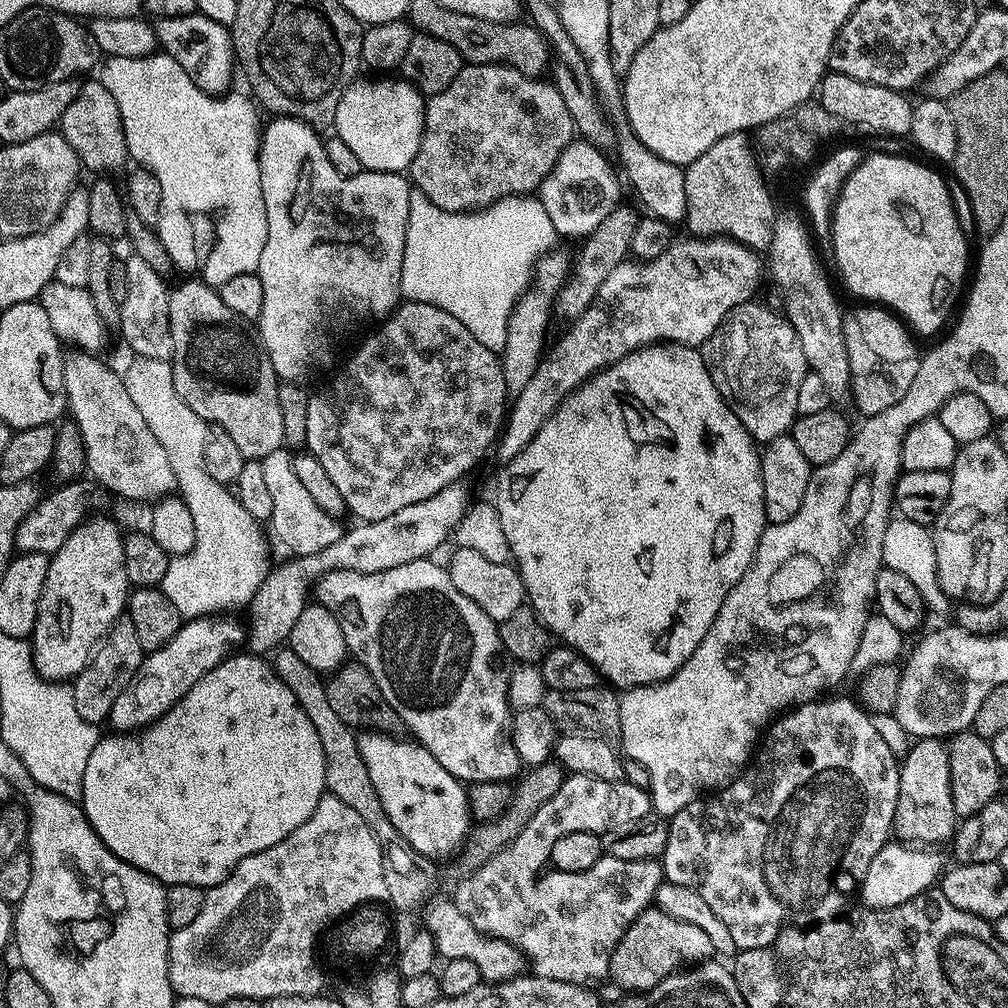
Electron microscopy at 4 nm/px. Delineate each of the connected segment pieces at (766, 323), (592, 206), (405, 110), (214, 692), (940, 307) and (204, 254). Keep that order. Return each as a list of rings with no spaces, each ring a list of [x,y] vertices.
[[[749,302],[740,304],[710,334],[710,338],[702,345],[704,365],[724,399],[724,405],[742,422],[742,426],[752,439],[757,442],[776,440],[785,435],[795,424],[798,410],[798,389],[802,378],[810,370],[806,362],[806,354],[802,354],[802,346],[798,342],[798,334],[794,334],[792,323],[779,311],[771,312],[764,304]]]
[[[573,139],[558,158],[554,170],[550,170],[550,174],[540,183],[538,199],[550,217],[557,237],[569,236],[575,242],[583,241],[584,237],[598,230],[610,210],[621,203],[617,169],[612,169],[604,156],[607,155],[587,140]]]
[[[372,78],[376,80],[357,79],[342,94],[338,102],[334,121],[335,135],[350,146],[350,151],[358,157],[361,169],[370,172],[403,172],[407,173],[414,162],[414,154],[418,154],[418,146],[422,142],[424,129],[425,97],[420,95],[413,84],[403,78]]]
[[[260,654],[229,655],[214,670],[210,670],[175,704],[162,718],[148,725],[139,734],[124,734],[120,739],[120,756],[102,756],[95,754],[87,759],[85,774],[82,777],[82,790],[79,803],[84,809],[86,818],[92,829],[102,838],[102,842],[120,860],[125,860],[138,870],[150,874],[161,884],[181,884],[182,886],[198,886],[205,890],[220,884],[242,862],[242,858],[250,858],[250,854],[258,854],[262,850],[270,850],[282,838],[294,834],[310,814],[314,814],[314,806],[318,806],[320,797],[325,795],[324,779],[326,778],[326,758],[322,750],[322,742],[318,742],[318,730],[314,730],[310,718],[306,718],[306,710],[298,706],[298,698],[290,694],[290,686],[278,678],[275,667],[268,664]]]
[[[888,152],[865,155],[858,170],[846,178],[832,211],[830,256],[836,259],[841,282],[854,295],[861,296],[861,301],[875,302],[891,310],[913,333],[921,332],[924,336],[934,335],[944,323],[949,323],[956,295],[960,287],[962,292],[970,272],[968,240],[956,217],[947,182],[934,169],[908,156],[891,156]]]
[[[165,54],[142,58],[109,56],[99,65],[98,79],[110,90],[114,102],[118,102],[129,157],[136,159],[139,167],[147,168],[158,178],[158,186],[162,186],[162,206],[154,231],[171,263],[175,267],[177,264],[184,274],[195,274],[213,286],[238,274],[256,272],[268,229],[260,181],[262,119],[257,105],[235,90],[221,95],[203,92],[178,62]]]

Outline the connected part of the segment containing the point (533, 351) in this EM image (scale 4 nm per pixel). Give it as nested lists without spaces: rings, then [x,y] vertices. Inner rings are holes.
[[[555,256],[551,257],[551,260],[553,259],[552,269],[545,274],[540,288],[533,287],[510,314],[510,322],[506,330],[506,346],[500,356],[500,365],[502,374],[506,378],[508,391],[512,394],[520,392],[522,386],[526,386],[526,382],[530,382],[530,378],[534,378],[534,370],[539,366],[541,355],[546,348],[544,331],[547,330],[548,323],[554,320],[556,292],[559,291],[570,271],[569,261]]]

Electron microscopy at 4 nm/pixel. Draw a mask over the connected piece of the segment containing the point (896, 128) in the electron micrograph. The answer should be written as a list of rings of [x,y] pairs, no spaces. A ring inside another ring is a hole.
[[[829,71],[820,81],[818,102],[834,118],[842,118],[844,124],[852,124],[858,130],[881,132],[884,136],[907,137],[912,131],[913,101],[907,100],[903,91],[886,86],[874,86],[870,82],[858,82],[858,78],[846,78],[846,74]]]

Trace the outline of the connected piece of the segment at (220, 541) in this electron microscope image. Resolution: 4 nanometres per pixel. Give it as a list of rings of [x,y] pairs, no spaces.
[[[136,356],[133,361],[133,364],[122,372],[126,394],[130,394],[130,402],[134,402],[142,418],[146,418],[146,426],[150,426],[154,438],[158,438],[162,450],[166,450],[166,458],[176,475],[176,492],[190,510],[190,518],[194,518],[196,541],[191,552],[169,559],[166,574],[158,587],[166,594],[166,598],[170,598],[170,602],[174,602],[174,610],[178,610],[178,614],[185,621],[196,620],[199,616],[224,614],[229,610],[236,610],[232,608],[238,607],[239,604],[247,605],[251,601],[258,586],[270,571],[268,548],[260,541],[259,536],[261,525],[253,516],[246,514],[246,510],[242,510],[235,495],[225,485],[214,482],[214,478],[206,474],[206,466],[202,463],[202,446],[206,443],[206,430],[210,425],[201,416],[194,414],[194,410],[190,410],[190,406],[182,402],[178,390],[174,390],[171,363],[167,360],[141,356]]]

